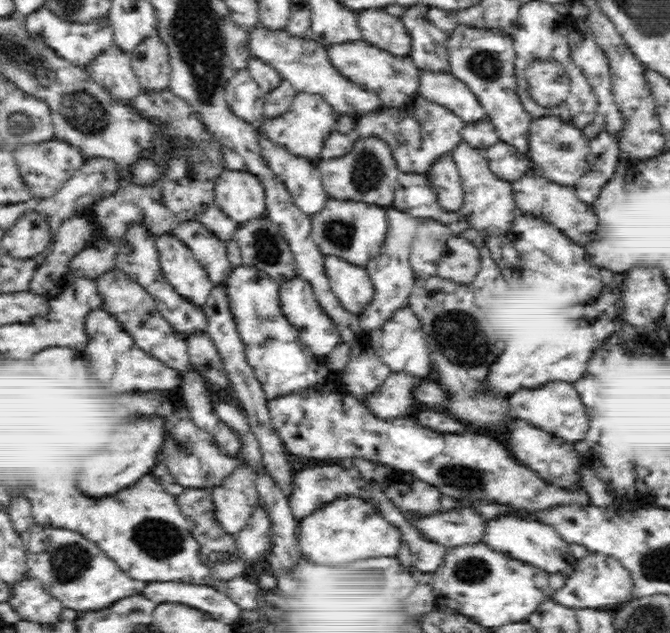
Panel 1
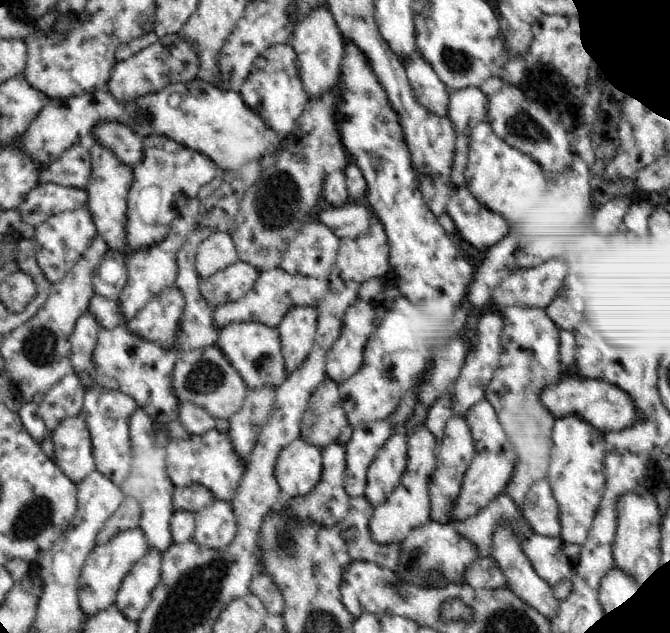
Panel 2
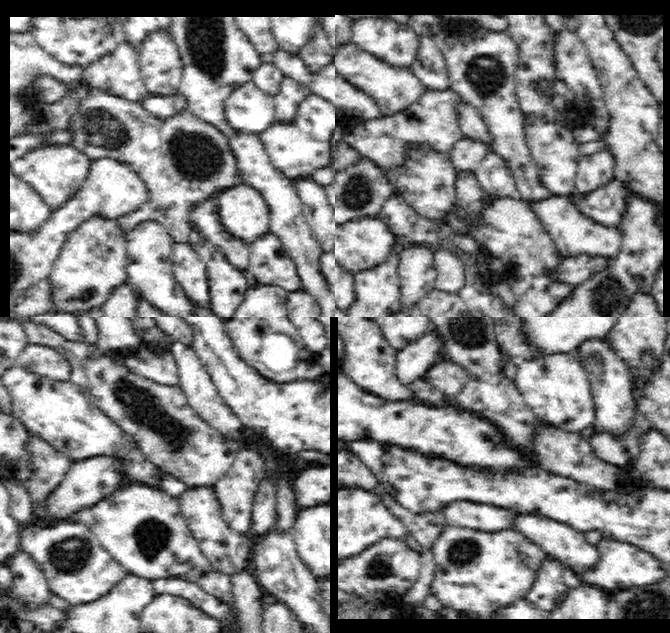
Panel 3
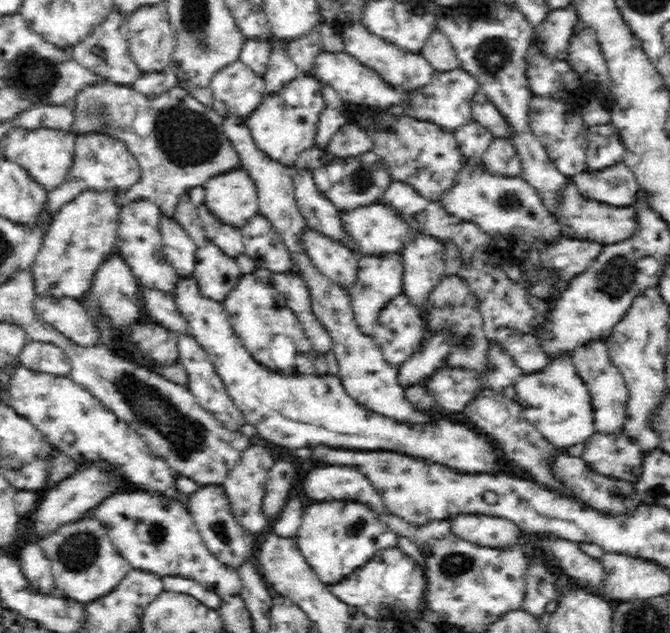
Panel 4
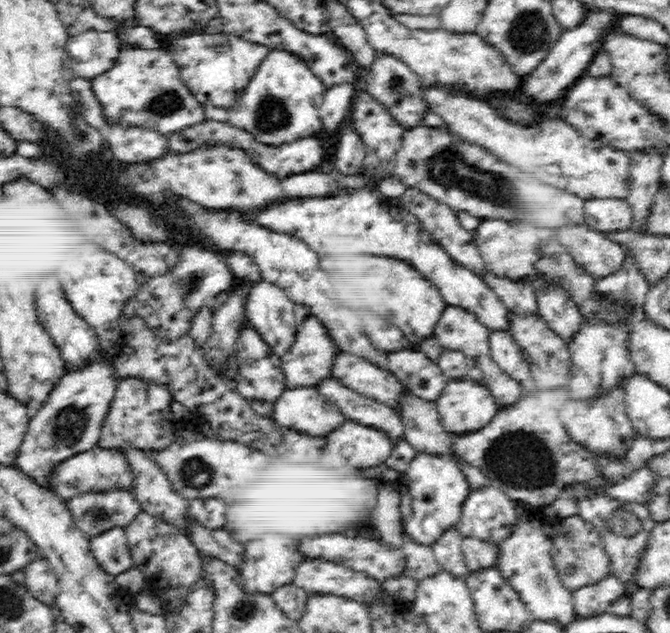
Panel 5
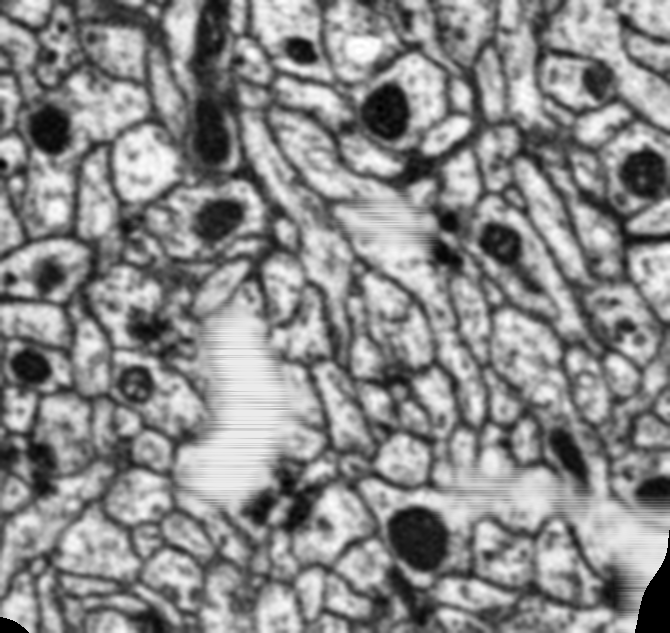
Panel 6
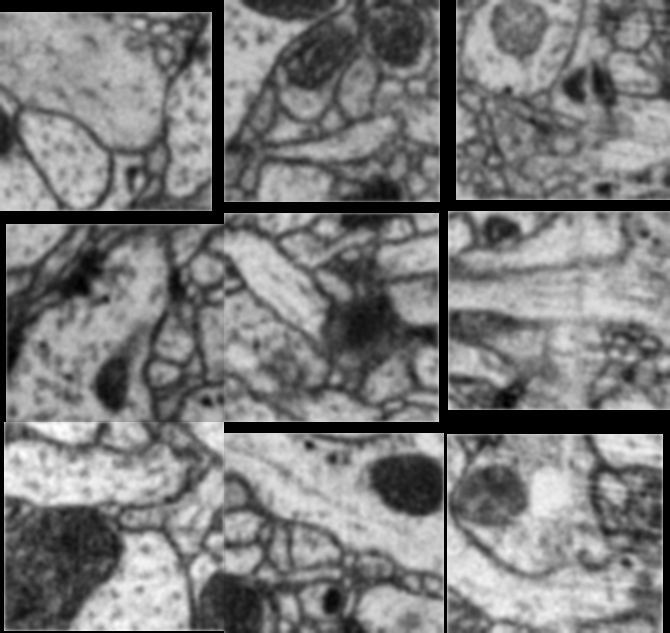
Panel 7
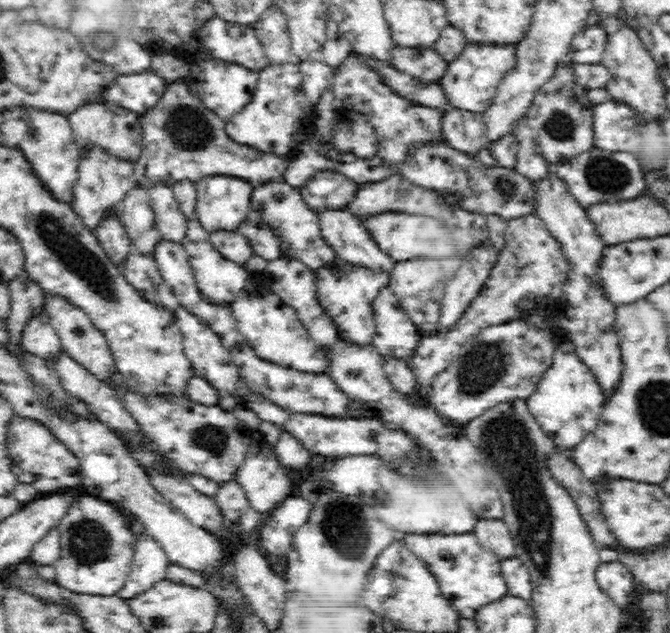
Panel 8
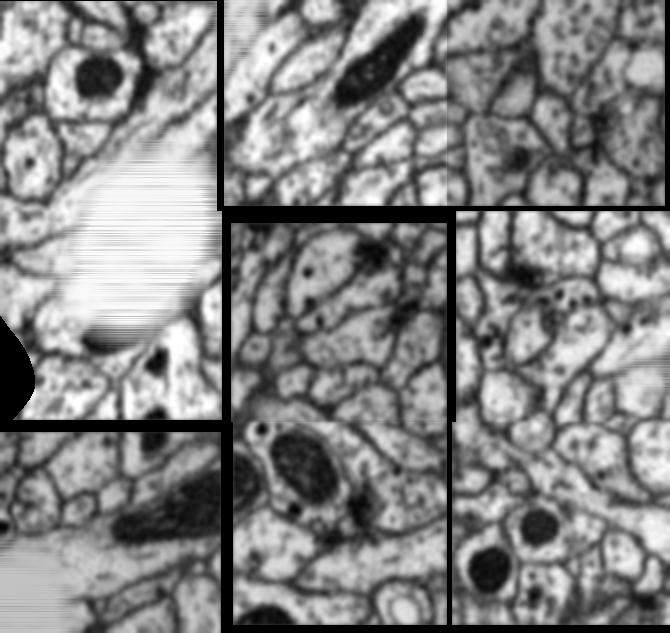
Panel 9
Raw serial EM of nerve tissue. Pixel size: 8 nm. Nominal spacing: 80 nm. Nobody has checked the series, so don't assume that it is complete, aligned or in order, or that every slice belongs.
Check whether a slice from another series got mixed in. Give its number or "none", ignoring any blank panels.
7

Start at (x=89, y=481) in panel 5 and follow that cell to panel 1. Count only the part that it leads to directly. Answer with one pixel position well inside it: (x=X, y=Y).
(x=557, y=203)

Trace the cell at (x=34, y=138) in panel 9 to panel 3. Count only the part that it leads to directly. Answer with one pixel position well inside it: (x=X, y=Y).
(x=173, y=622)

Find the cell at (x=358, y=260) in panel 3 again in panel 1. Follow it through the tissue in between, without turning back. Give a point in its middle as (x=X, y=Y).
(x=356, y=231)

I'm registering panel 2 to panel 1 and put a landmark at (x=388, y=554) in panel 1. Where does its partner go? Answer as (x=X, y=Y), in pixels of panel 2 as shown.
(x=492, y=130)

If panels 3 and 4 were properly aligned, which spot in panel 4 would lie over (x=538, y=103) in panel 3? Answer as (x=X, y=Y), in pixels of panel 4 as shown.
(x=545, y=89)

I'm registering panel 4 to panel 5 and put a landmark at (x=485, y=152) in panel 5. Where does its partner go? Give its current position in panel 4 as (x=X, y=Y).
(x=151, y=442)

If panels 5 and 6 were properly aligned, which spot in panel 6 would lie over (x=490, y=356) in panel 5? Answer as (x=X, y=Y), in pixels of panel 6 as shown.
(x=448, y=430)

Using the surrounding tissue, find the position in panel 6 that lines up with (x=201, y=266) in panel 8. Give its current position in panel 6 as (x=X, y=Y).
(x=447, y=405)

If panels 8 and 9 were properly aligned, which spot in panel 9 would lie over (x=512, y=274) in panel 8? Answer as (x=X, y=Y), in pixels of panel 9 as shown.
(x=392, y=484)

